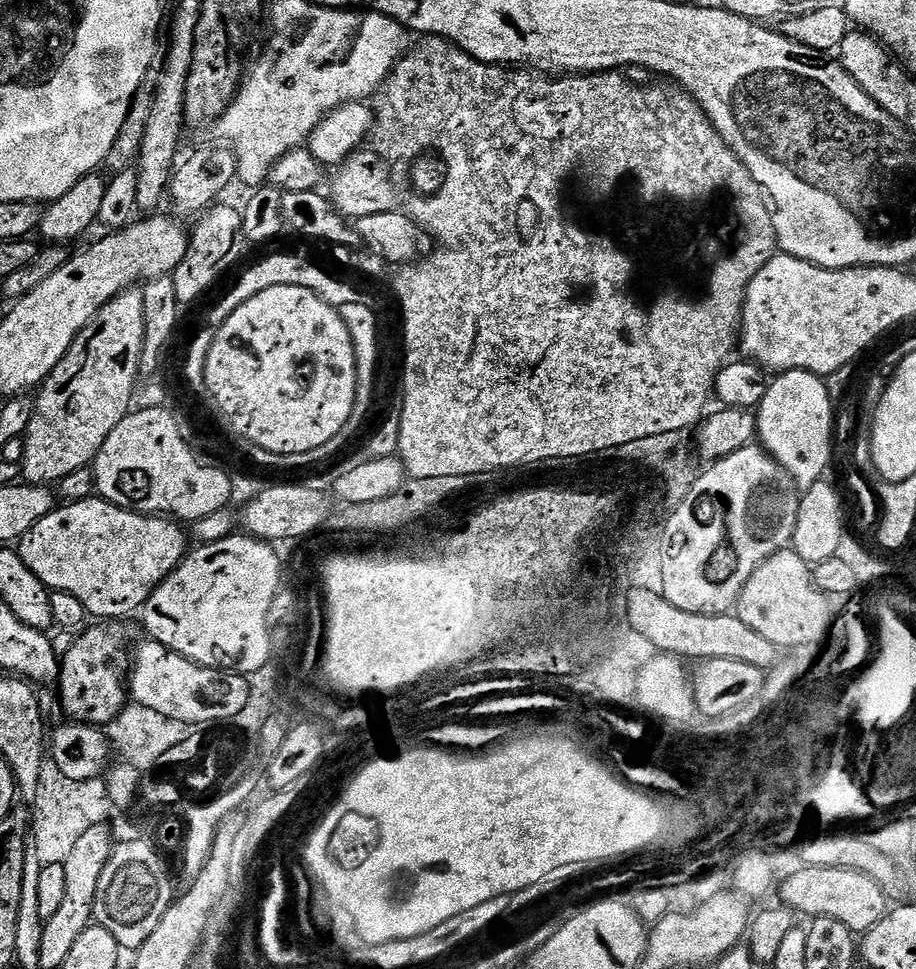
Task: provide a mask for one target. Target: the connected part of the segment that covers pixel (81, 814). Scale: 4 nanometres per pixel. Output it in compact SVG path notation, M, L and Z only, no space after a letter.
M45 759L41 770L36 800L32 804L30 840L41 867L64 864L70 858L75 843L96 825L105 823L114 812L107 781L102 778L82 783L68 781L58 764Z

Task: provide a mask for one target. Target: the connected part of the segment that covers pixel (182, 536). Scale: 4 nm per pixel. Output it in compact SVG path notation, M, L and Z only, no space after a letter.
M99 495L73 504L64 502L55 508L38 526L31 528L18 542L22 562L38 574L38 578L52 592L74 594L82 606L86 606L89 617L116 622L120 616L139 613L154 590L175 568L184 562L190 551L188 536L175 519L149 516L142 512L131 512Z

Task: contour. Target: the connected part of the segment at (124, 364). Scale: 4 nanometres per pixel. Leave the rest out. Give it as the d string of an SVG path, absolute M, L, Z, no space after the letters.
M138 288L120 292L80 332L63 361L48 375L37 393L39 396L35 399L31 420L22 438L24 452L20 469L21 477L27 483L50 486L95 461L110 432L131 413L136 396L136 380L140 378L144 334L143 291Z

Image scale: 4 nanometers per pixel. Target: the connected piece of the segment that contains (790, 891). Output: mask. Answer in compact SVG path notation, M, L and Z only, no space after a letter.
M800 866L797 869L797 872L785 882L784 898L782 898L783 903L791 907L797 914L805 912L808 918L818 916L834 918L846 925L853 934L863 934L869 932L890 911L889 897L884 895L884 891L878 886L878 882L874 882L874 878L870 878L866 874L855 872L852 868L812 868Z

